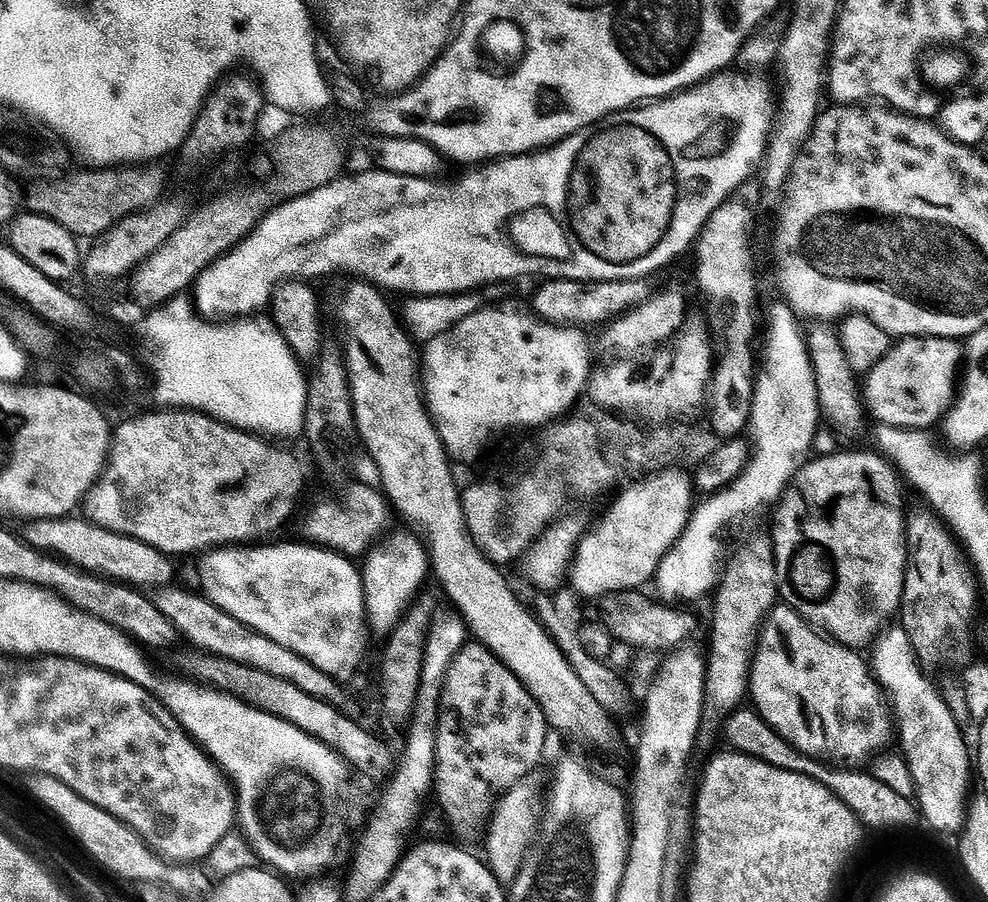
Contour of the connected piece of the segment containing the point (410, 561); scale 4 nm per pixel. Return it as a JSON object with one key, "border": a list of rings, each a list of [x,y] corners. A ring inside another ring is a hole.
{"border":[[[417,539],[404,543],[398,550],[398,556],[388,554],[378,556],[371,553],[362,566],[363,590],[365,594],[366,614],[369,620],[369,629],[376,637],[388,638],[395,627],[404,617],[425,578],[430,572],[430,556],[423,543]]]}

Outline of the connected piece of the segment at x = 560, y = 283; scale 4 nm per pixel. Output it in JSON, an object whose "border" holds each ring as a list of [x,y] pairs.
{"border":[[[577,279],[548,280],[534,296],[533,313],[542,321],[555,326],[568,325],[571,327],[587,328],[592,324],[621,317],[624,313],[639,306],[647,297],[645,281],[614,280],[597,281],[592,288],[581,290]]]}

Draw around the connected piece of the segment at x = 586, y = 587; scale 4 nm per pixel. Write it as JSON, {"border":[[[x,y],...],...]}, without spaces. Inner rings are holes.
{"border":[[[668,472],[665,476],[656,476],[649,484],[637,483],[637,488],[628,486],[616,500],[616,505],[605,514],[588,532],[575,548],[575,557],[570,567],[571,587],[580,598],[585,596],[608,596],[611,592],[621,594],[643,589],[644,583],[651,581],[659,569],[660,560],[678,542],[680,535],[686,530],[691,518],[694,501],[693,481],[676,472]]]}

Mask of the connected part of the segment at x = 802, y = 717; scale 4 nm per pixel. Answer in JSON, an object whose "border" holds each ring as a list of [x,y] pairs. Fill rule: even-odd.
{"border":[[[772,608],[763,619],[751,663],[750,700],[756,703],[752,703],[755,711],[784,740],[808,756],[827,762],[862,759],[872,748],[887,742],[890,710],[869,661],[860,655],[821,634],[795,608]]]}

